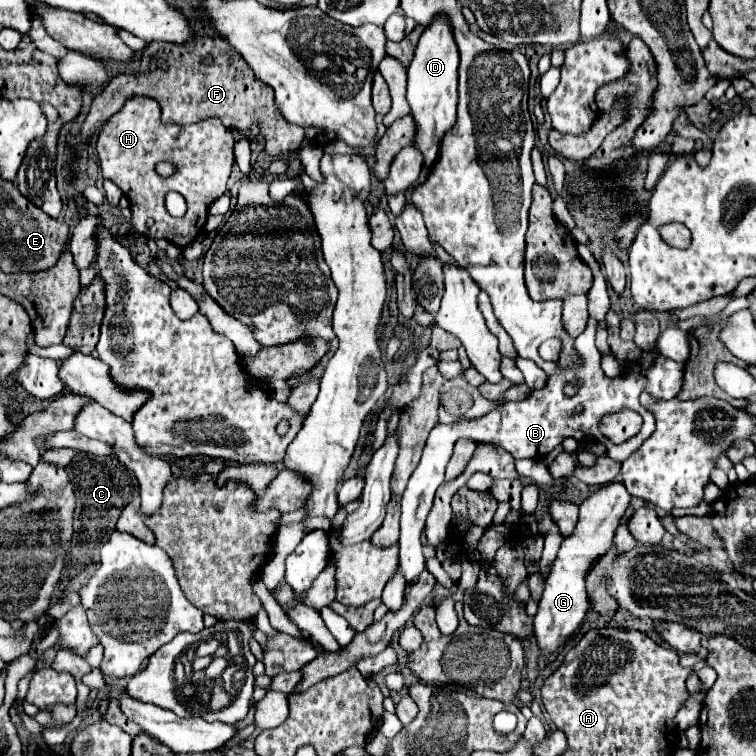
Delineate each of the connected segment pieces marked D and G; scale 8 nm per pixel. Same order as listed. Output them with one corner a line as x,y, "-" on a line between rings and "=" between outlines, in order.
444,17
432,21
430,27
424,29
418,47
414,51
414,59
408,67
408,91
406,99
410,103
410,115
416,123
414,147
424,155
424,167
430,169
440,153
440,143
444,135
456,123
456,103
458,103
458,51
452,39
452,29
=
612,483
608,487
598,489
596,493
590,493
580,505
580,519
572,535
568,535
554,559
552,571
546,579
540,603
538,603
538,613
534,617
534,635
538,641
538,647
542,649
540,665
538,669
546,667
546,655
556,651
564,639
580,625
580,621
586,617
586,611
590,607
588,603
588,593
586,593
586,575
590,569
604,557
612,545
614,531
624,517
626,509
630,505
630,493
622,483

